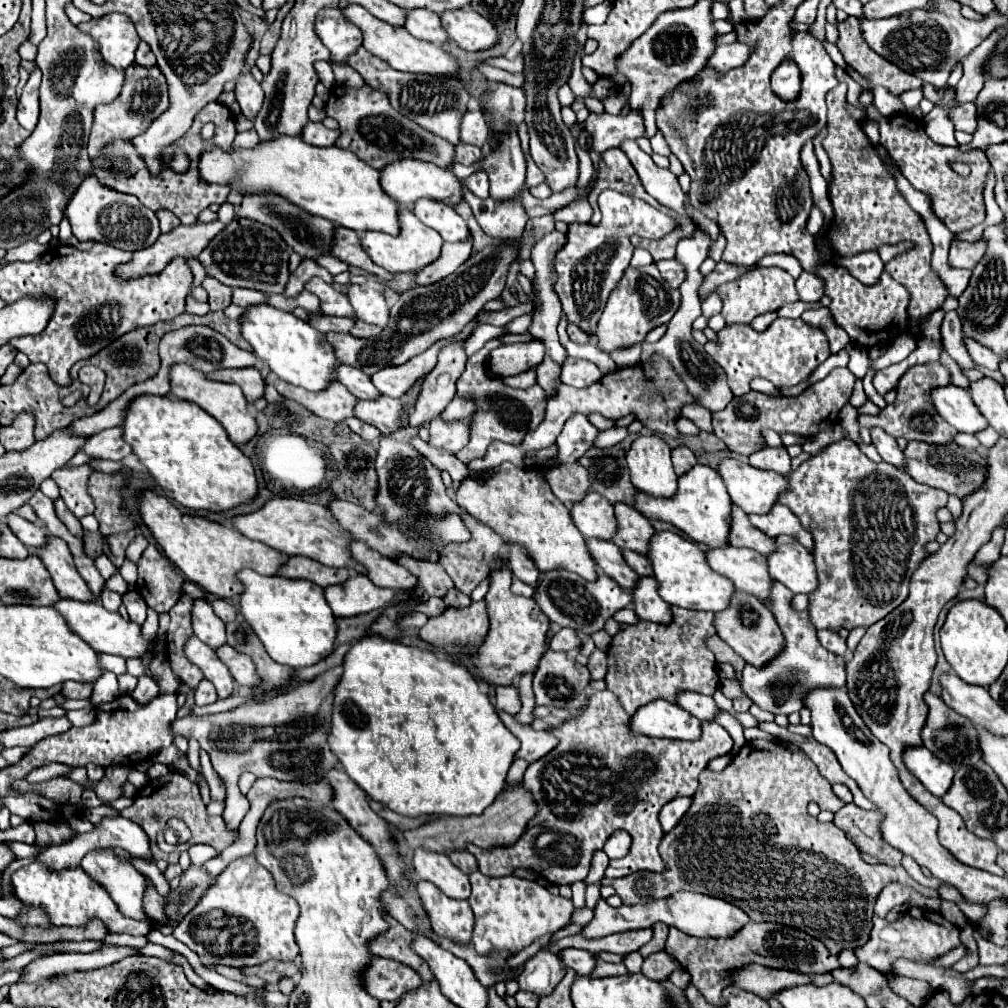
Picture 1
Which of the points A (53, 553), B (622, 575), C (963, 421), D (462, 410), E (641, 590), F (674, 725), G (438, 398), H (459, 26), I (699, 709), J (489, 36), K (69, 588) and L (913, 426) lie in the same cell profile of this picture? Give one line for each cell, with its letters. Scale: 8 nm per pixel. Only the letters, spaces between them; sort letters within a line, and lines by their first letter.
A K
B
C
D
E
F
G
H J
I
L

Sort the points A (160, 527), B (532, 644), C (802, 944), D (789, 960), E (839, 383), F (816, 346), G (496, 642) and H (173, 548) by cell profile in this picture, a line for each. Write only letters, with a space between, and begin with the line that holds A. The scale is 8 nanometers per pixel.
A H
B G
C D
E
F

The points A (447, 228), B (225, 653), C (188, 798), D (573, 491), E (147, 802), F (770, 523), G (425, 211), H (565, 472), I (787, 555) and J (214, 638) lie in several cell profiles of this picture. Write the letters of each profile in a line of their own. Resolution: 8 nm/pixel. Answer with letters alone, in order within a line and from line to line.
A G
B
C E
D H
F
I
J

